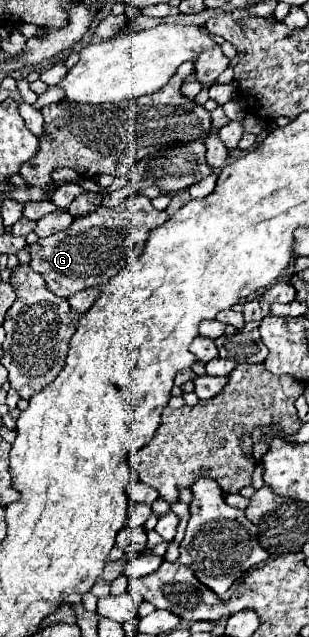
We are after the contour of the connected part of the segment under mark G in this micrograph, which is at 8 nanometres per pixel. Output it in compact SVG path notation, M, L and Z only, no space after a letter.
M131 195L127 197L121 205L117 207L99 207L97 211L93 213L87 213L87 215L81 215L81 217L75 217L71 227L65 229L65 231L59 231L59 233L53 233L49 237L43 237L39 239L37 243L29 245L29 255L31 255L31 269L41 273L43 279L47 281L47 287L51 293L59 295L59 297L69 297L71 293L77 293L81 289L87 289L87 287L99 287L99 285L105 285L113 275L117 275L117 271L125 265L125 263L131 263L135 261L141 251L143 251L143 245L147 241L147 233L153 229L153 227L159 227L167 221L167 211L159 211L151 205L149 197L145 195Z

